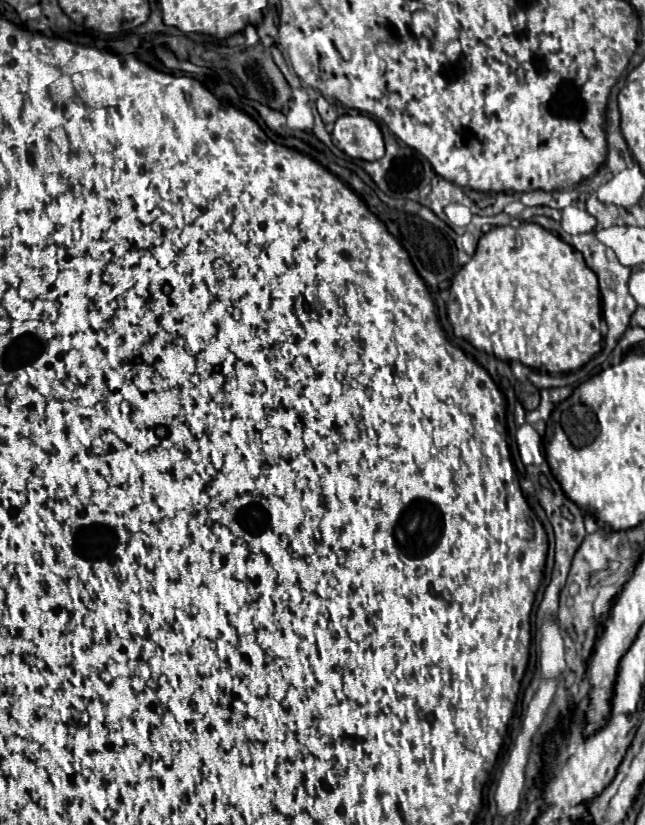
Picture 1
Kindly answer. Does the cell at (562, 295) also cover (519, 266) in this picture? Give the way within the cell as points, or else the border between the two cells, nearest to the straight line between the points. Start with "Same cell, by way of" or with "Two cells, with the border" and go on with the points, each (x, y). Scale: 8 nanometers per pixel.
Same cell, by way of (549, 272)

